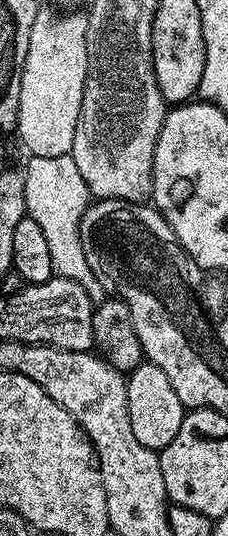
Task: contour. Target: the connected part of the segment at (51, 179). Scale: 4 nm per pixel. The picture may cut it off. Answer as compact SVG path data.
M72 154L59 157L30 156L27 161L26 167L23 167L25 210L28 218L38 221L46 235L54 274L58 278L80 283L95 303L101 302L106 298L105 290L87 265L82 238L79 237L79 225L83 213L89 207L91 196L86 182L80 176L78 165Z

